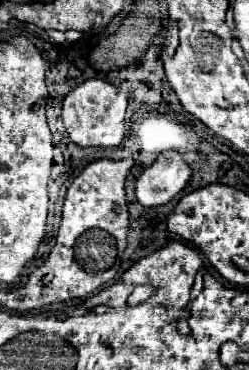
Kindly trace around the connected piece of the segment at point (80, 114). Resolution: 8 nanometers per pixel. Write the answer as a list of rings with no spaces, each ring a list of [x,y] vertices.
[[[87,79],[69,91],[63,99],[63,125],[73,143],[81,147],[117,147],[125,137],[125,109],[127,95],[103,81],[103,79]]]

